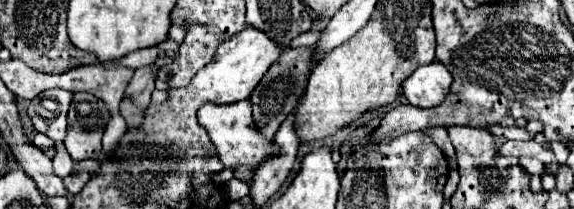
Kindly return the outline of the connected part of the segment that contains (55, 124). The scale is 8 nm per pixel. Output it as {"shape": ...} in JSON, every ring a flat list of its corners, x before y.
{"shape":[[46,89,28,105,28,115,38,133,48,135,54,143,62,143,66,135,66,113,72,93,64,89]]}

